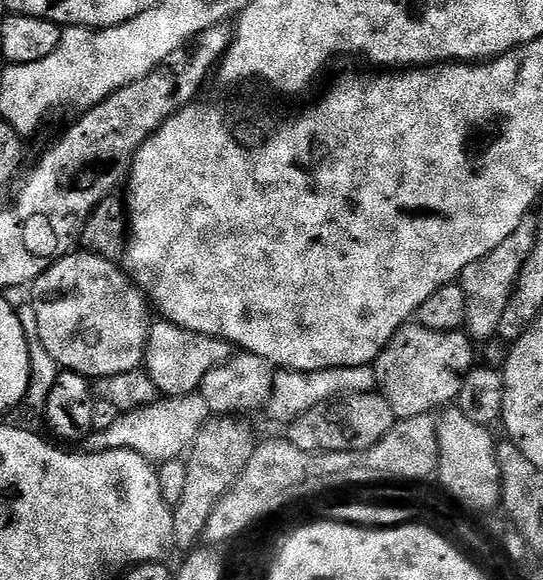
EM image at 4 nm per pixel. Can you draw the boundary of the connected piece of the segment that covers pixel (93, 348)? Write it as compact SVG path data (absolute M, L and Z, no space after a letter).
M71 251L66 257L60 258L55 265L48 267L48 271L44 271L44 275L37 277L29 293L31 299L34 300L34 325L38 328L38 341L42 344L43 351L56 364L62 365L58 367L61 367L63 370L81 373L87 379L97 379L99 377L107 377L108 375L120 375L124 371L132 371L139 368L145 362L146 344L148 343L148 335L150 334L150 326L152 324L152 316L150 317L152 306L146 294L124 272L121 264L104 259L98 253Z

